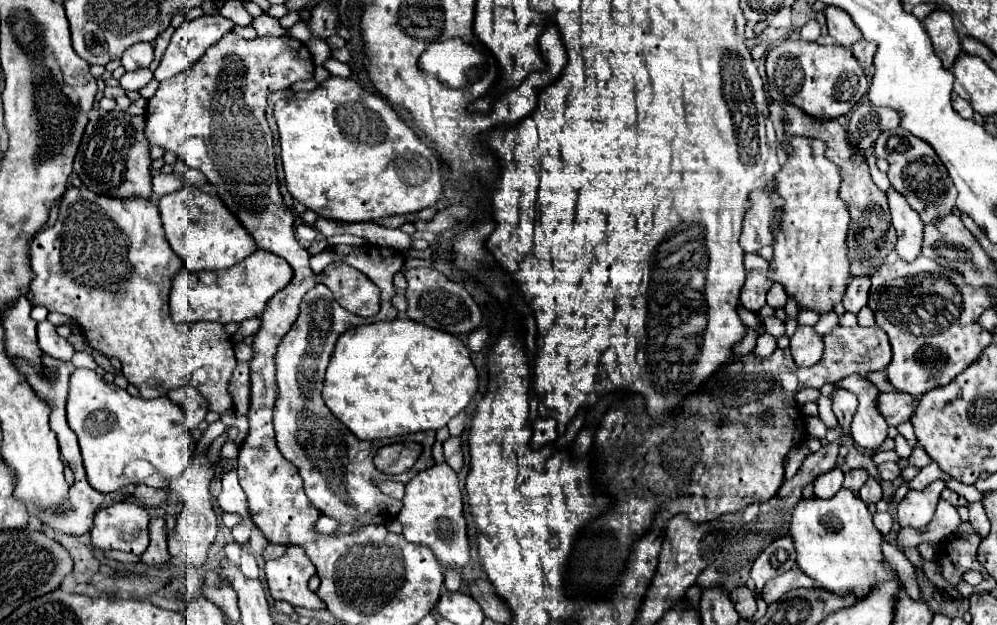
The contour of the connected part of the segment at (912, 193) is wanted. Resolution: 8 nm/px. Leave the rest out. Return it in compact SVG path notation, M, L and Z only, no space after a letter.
M898 126L878 136L874 144L874 154L876 158L888 160L890 186L896 188L896 192L900 192L908 200L910 208L920 214L924 224L934 224L936 220L940 220L940 216L952 214L952 208L956 204L956 188L942 160L936 156L934 148L928 142L908 134L904 128Z

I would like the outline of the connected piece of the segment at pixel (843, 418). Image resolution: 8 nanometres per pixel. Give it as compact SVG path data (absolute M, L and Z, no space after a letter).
M836 390L832 394L832 402L834 402L834 414L840 422L840 426L850 432L850 422L852 422L852 416L856 412L856 406L858 406L858 398L848 392L848 390Z

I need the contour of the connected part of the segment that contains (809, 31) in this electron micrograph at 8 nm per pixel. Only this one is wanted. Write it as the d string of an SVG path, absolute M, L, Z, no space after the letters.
M816 20L806 22L800 30L800 40L804 40L804 42L814 42L818 36L820 36L820 26Z

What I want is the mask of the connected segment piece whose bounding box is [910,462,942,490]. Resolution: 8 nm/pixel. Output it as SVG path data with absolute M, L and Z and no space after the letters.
M932 462L932 464L924 466L916 478L910 480L910 488L914 488L914 490L922 490L922 488L926 488L930 482L934 482L934 480L940 478L940 476L942 476L942 472L940 472L938 464Z

